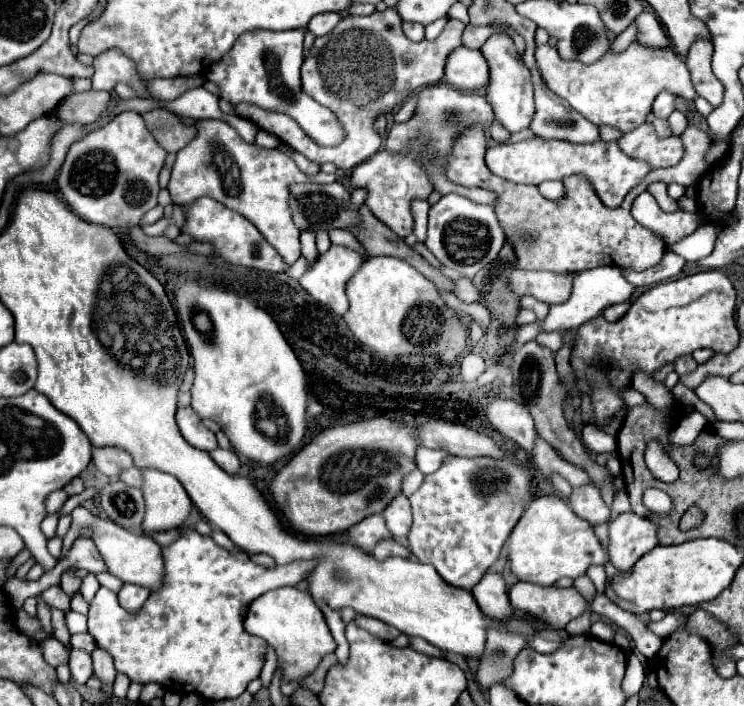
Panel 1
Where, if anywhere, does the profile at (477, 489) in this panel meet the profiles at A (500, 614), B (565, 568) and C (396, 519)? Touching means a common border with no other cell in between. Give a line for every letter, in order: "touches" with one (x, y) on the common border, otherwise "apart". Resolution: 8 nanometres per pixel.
A: touches (479, 580)
B: touches (515, 524)
C: touches (412, 517)

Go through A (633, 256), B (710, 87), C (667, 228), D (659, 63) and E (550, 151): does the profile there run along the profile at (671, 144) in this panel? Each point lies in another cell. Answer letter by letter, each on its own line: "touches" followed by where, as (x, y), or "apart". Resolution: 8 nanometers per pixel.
A: touches (679, 160)
B: apart
C: apart
D: touches (635, 128)
E: touches (633, 157)

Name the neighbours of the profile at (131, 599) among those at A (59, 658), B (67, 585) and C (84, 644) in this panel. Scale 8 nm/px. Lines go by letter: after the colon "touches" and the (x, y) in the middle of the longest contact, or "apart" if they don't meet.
A: apart
B: apart
C: apart

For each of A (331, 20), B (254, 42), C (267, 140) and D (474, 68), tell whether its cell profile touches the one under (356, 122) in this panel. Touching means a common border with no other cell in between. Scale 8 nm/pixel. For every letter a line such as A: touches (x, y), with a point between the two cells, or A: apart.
A: touches (331, 30)
B: touches (294, 120)
C: touches (271, 133)
D: touches (445, 61)

